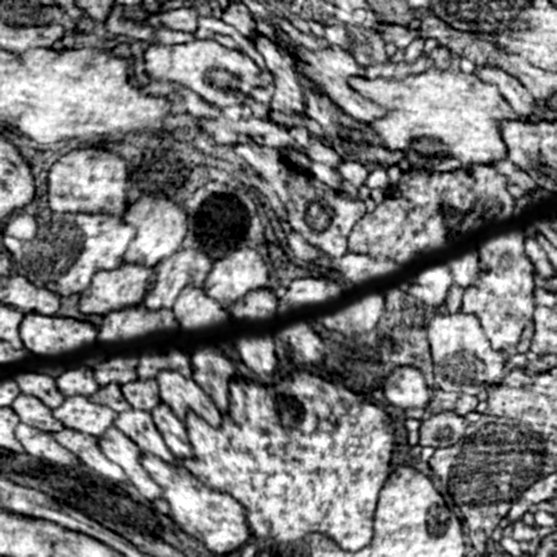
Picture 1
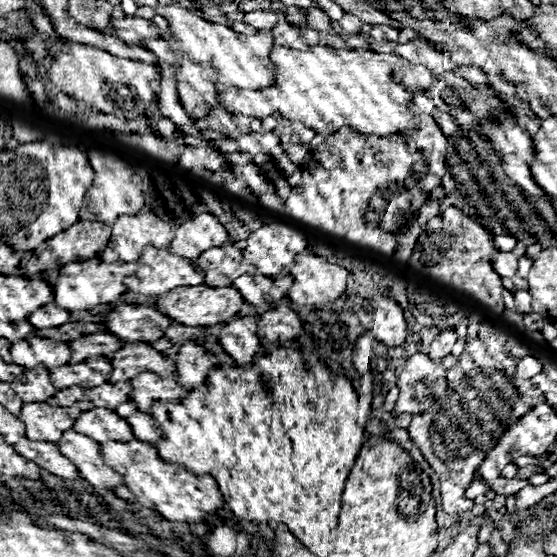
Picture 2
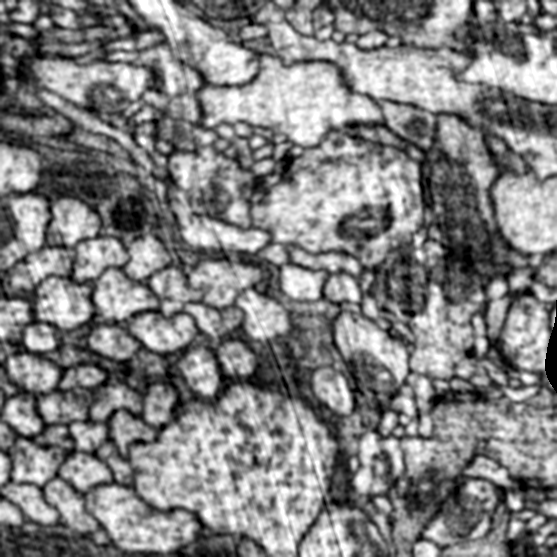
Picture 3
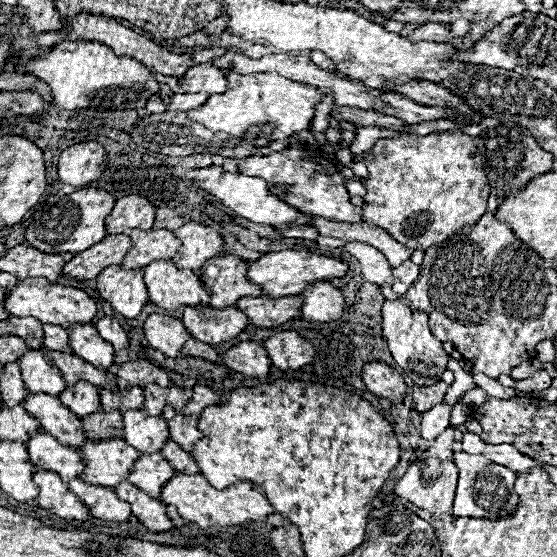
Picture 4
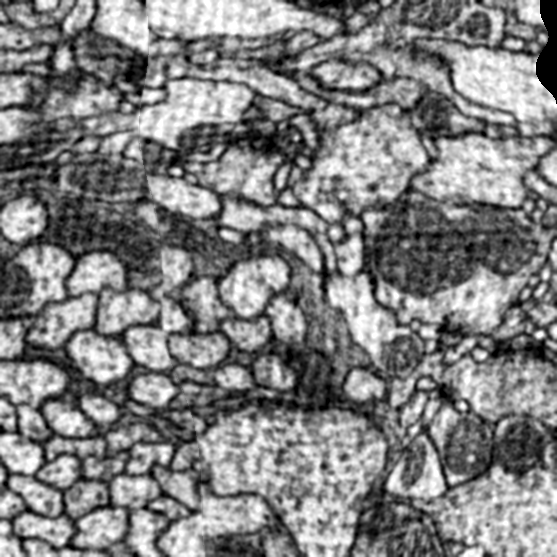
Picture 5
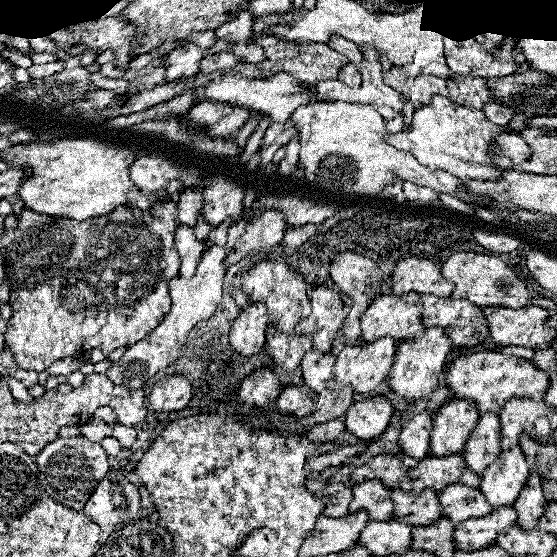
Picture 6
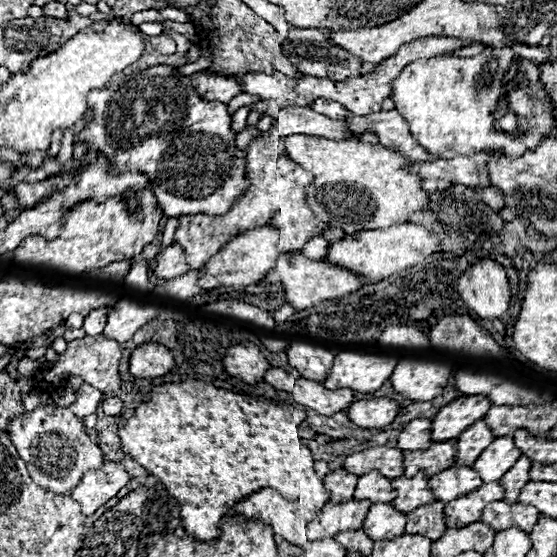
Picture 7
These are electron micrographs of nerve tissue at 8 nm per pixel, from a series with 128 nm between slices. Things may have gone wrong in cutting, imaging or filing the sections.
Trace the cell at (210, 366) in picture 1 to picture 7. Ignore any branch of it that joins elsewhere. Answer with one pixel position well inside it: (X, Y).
(340, 485)

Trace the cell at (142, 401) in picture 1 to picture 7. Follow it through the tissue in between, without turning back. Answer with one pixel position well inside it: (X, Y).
(382, 520)

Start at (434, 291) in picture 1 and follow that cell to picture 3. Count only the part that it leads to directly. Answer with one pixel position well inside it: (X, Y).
(341, 287)

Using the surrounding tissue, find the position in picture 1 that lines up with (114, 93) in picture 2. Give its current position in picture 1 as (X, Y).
(202, 74)

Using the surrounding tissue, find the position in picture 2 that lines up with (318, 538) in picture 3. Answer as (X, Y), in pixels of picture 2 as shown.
(356, 493)

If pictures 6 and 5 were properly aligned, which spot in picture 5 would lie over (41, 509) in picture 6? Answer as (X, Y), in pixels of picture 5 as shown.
(489, 473)

